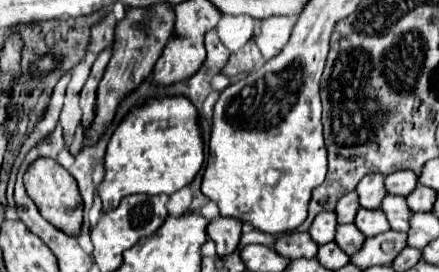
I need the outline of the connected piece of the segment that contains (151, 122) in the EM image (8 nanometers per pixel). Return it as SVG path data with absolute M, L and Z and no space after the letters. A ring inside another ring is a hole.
M162 96L134 106L114 130L104 164L106 176L100 186L102 210L112 210L130 194L174 194L190 184L204 162L204 138L198 110L186 96Z

